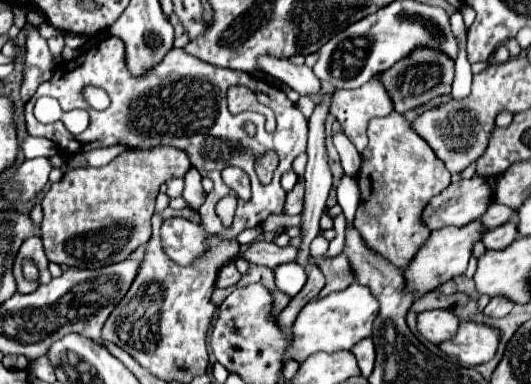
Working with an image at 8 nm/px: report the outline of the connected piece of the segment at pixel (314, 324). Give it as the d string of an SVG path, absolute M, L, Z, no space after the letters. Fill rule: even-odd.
M352 284L342 292L332 292L322 300L306 304L306 308L298 314L292 334L294 342L288 348L288 356L296 362L304 362L312 352L336 352L336 350L350 350L356 342L372 334L372 324L378 316L378 300L372 296L368 286Z

